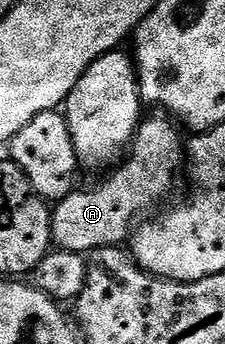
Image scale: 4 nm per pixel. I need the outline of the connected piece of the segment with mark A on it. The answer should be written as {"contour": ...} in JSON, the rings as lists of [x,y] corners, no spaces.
{"contour":[[[145,117],[141,121],[132,140],[130,157],[121,161],[97,190],[76,188],[61,202],[55,203],[52,241],[59,249],[87,255],[103,246],[120,246],[141,217],[139,214],[150,209],[167,192],[176,161],[182,158],[182,138],[180,142],[181,131],[171,117],[160,117],[164,118]]]}

